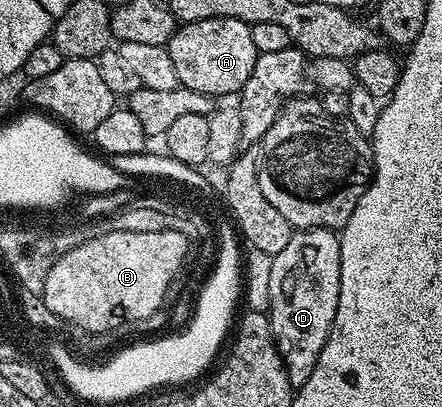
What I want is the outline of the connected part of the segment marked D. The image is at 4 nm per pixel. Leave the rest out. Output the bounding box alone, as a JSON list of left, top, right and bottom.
[270,229,340,384]

